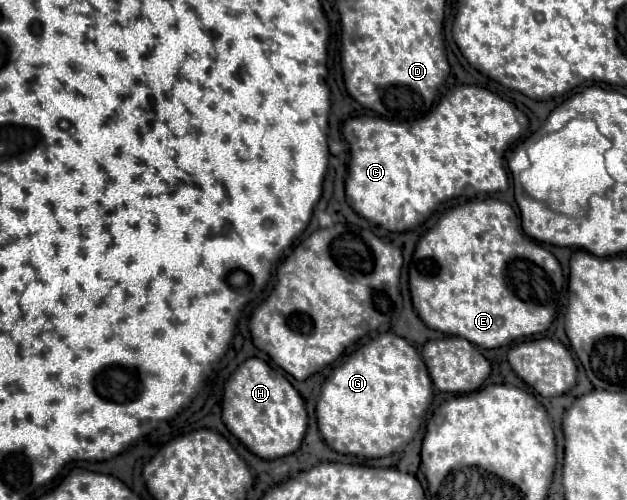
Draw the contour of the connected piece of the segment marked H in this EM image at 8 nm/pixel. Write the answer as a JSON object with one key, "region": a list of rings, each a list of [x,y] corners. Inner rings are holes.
{"region":[[[246,359],[224,385],[222,419],[228,431],[238,437],[254,455],[262,459],[278,459],[300,449],[306,433],[306,407],[300,393],[290,381],[264,359]]]}

